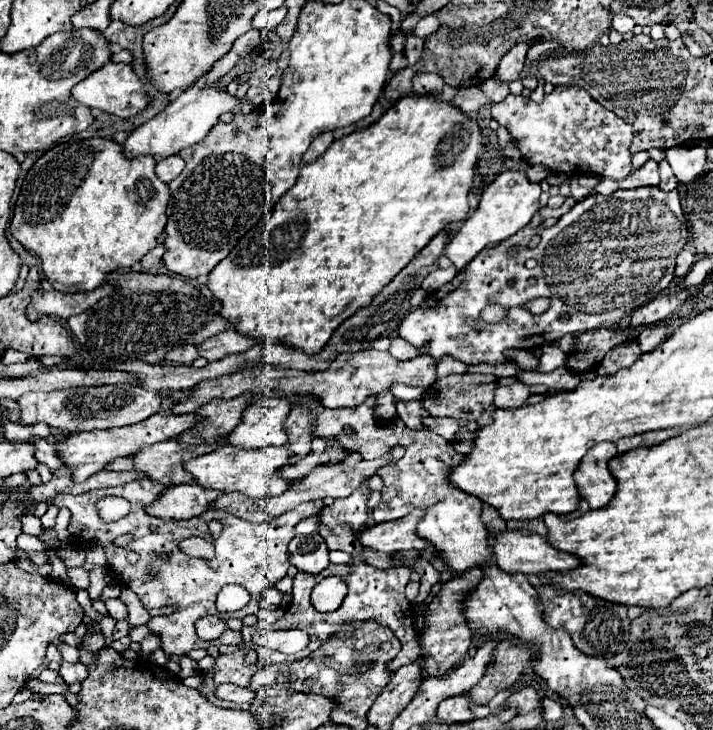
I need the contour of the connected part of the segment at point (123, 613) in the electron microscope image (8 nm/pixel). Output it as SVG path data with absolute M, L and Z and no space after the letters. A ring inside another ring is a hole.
M104 599L104 605L106 605L108 615L112 619L120 621L120 619L126 619L128 617L128 609L126 609L126 605L120 599Z

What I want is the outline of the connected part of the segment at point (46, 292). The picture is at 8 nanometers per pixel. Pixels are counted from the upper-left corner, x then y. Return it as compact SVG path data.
M42 279L40 281L40 289L32 293L32 301L30 301L28 309L26 309L26 317L30 321L38 321L44 315L68 319L70 315L84 313L94 303L98 303L102 297L106 297L108 293L112 293L112 287L108 287L104 283L104 285L100 285L94 291L66 295L66 293L56 291L52 285L48 285L48 281Z

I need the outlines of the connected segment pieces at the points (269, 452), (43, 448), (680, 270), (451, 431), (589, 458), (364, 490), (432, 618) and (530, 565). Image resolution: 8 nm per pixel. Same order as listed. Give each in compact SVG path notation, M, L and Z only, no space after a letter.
M220 445L212 453L192 457L184 463L184 469L194 477L194 483L204 489L216 489L220 493L242 493L248 499L260 499L268 495L280 495L288 489L288 481L280 481L278 471L288 463L288 451L284 447L272 449L236 449L230 445Z
M36 439L32 443L36 445L36 459L40 463L46 463L50 467L50 471L62 467L60 461L58 461L58 457L56 457L56 453L54 453L54 445L52 443L48 443L46 439Z
M682 250L676 258L675 276L684 277L684 275L688 275L694 262L694 255L689 251Z
M426 417L422 423L430 431L434 431L436 435L444 437L446 441L452 441L454 435L456 435L456 431L466 425L466 421L456 421L456 419L450 419L450 417L444 417L444 419L442 417Z
M600 443L588 449L588 453L580 459L574 481L580 495L588 501L590 509L598 509L606 505L616 493L614 477L608 471L608 461L618 455L614 443Z
M364 481L364 485L360 485L360 489L356 489L356 493L352 493L350 497L336 499L332 505L326 505L318 513L320 525L326 525L328 529L348 525L354 533L360 533L368 523L368 507L366 507L368 495L370 489Z
M470 569L466 571L464 575L460 577L454 577L452 581L446 581L438 595L434 595L432 603L428 605L428 611L426 611L426 633L422 631L418 643L420 643L420 657L424 659L422 661L422 677L442 677L448 669L452 669L454 665L458 665L458 661L462 657L466 657L466 651L470 647L470 641L472 641L472 631L468 629L468 623L464 619L464 613L462 613L462 605L464 605L464 599L466 595L472 591L472 587L478 585L482 573L480 569Z
M514 529L514 531L502 531L494 535L494 555L496 555L496 563L502 571L506 573L524 573L524 575L540 575L546 571L570 571L576 569L580 559L576 559L570 553L558 551L552 545L548 545L546 539L542 539L536 533L530 531L522 531L522 529Z

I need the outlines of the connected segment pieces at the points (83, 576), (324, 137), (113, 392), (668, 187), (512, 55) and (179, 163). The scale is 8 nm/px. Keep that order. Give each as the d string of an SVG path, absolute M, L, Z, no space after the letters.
M82 567L67 569L67 574L74 587L82 589L89 588L89 576L86 571L82 570Z
M322 133L320 137L316 137L316 141L312 141L308 153L304 155L304 163L312 163L312 159L318 159L318 157L330 147L330 143L332 143L334 139L336 139L334 133Z
M128 383L76 387L76 389L62 389L62 391L50 391L50 393L24 393L22 397L16 399L16 403L20 407L20 419L18 419L20 425L32 425L42 421L48 427L66 429L70 433L134 425L158 413L160 409L160 397L156 393Z
M662 161L662 163L658 163L658 167L660 167L660 189L662 191L672 191L672 189L676 189L678 185L676 185L676 179L672 177L672 169L670 169L670 165L668 165L668 161Z
M520 43L520 45L514 45L500 61L498 69L496 69L496 77L506 81L506 83L512 83L518 79L520 71L524 69L524 61L526 61L526 51L528 51L528 43Z
M172 155L156 163L156 177L164 183L170 183L182 169L184 169L184 161L178 155Z

